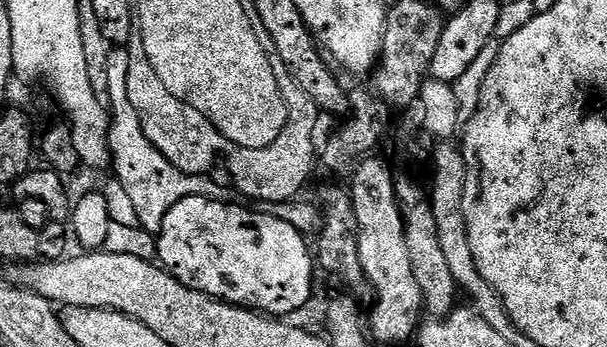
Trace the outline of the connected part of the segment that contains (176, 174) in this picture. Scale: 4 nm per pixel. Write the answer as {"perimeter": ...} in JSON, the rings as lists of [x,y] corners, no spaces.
{"perimeter":[[[112,48],[109,55],[109,91],[111,101],[109,116],[111,119],[111,159],[114,176],[125,187],[140,217],[142,228],[152,235],[158,235],[163,229],[165,215],[181,199],[186,197],[212,197],[215,201],[224,200],[225,193],[210,176],[182,173],[149,141],[129,99],[129,48]]]}

